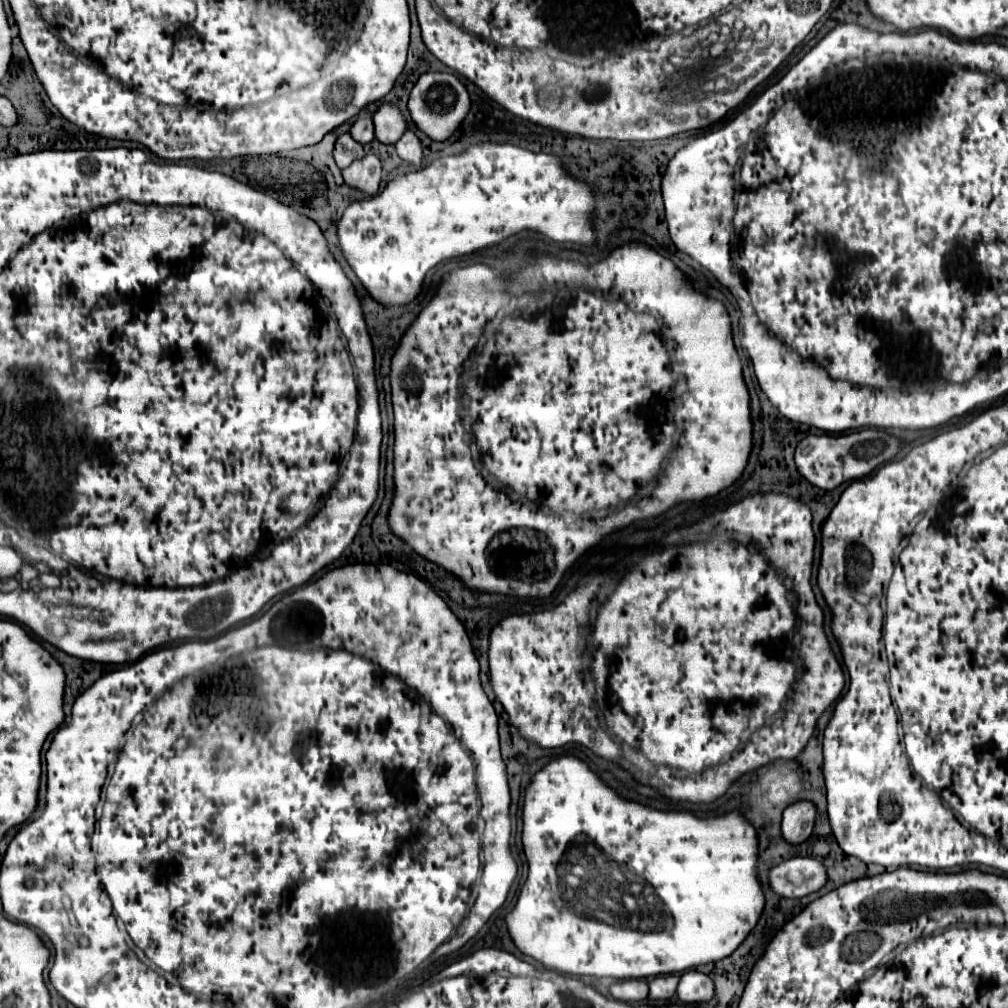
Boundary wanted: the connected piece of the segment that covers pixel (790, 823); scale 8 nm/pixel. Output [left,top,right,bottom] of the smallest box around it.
[782,801,816,843]

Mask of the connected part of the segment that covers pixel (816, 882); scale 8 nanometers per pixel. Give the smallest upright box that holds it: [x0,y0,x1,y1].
[770,857,828,897]

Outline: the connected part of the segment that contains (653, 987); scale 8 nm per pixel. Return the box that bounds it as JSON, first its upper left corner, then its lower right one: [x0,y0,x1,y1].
[650,975,680,999]

